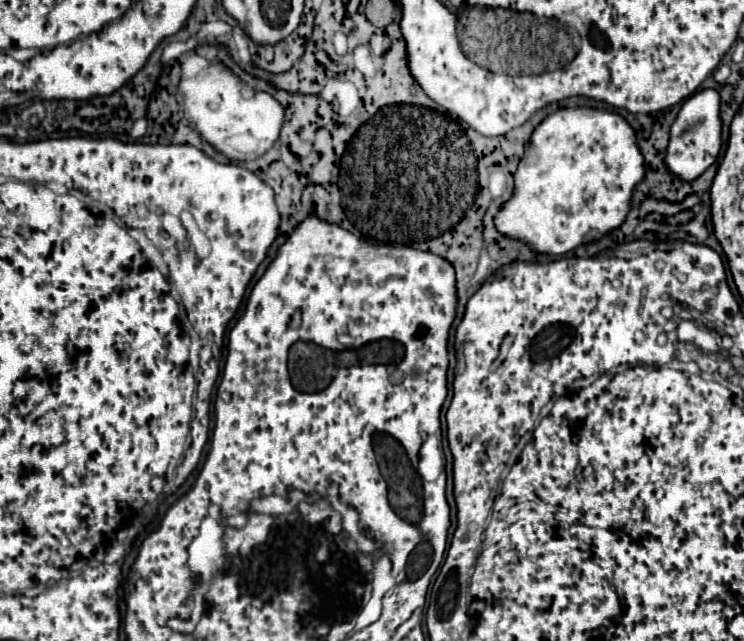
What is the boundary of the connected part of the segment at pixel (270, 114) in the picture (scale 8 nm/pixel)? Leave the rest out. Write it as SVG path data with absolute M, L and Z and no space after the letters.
M208 65L198 77L182 79L178 85L178 101L188 121L194 123L196 131L212 143L222 155L236 161L258 159L278 139L280 125L284 119L282 105L266 93L254 93L246 97L242 93L240 79L222 65Z

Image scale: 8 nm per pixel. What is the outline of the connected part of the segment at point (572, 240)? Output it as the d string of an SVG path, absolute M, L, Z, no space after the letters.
M560 109L546 117L532 133L526 145L526 155L514 177L516 191L496 215L498 231L528 243L538 253L564 255L622 225L630 207L632 189L644 179L644 157L636 145L634 129L618 113L598 109Z

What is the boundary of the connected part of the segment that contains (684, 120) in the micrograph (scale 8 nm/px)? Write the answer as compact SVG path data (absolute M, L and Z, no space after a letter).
M704 89L692 97L688 97L682 103L680 113L670 129L670 143L668 143L666 157L664 157L668 171L688 183L698 179L716 161L716 157L720 153L720 145L722 145L720 131L722 131L720 95L714 89Z

